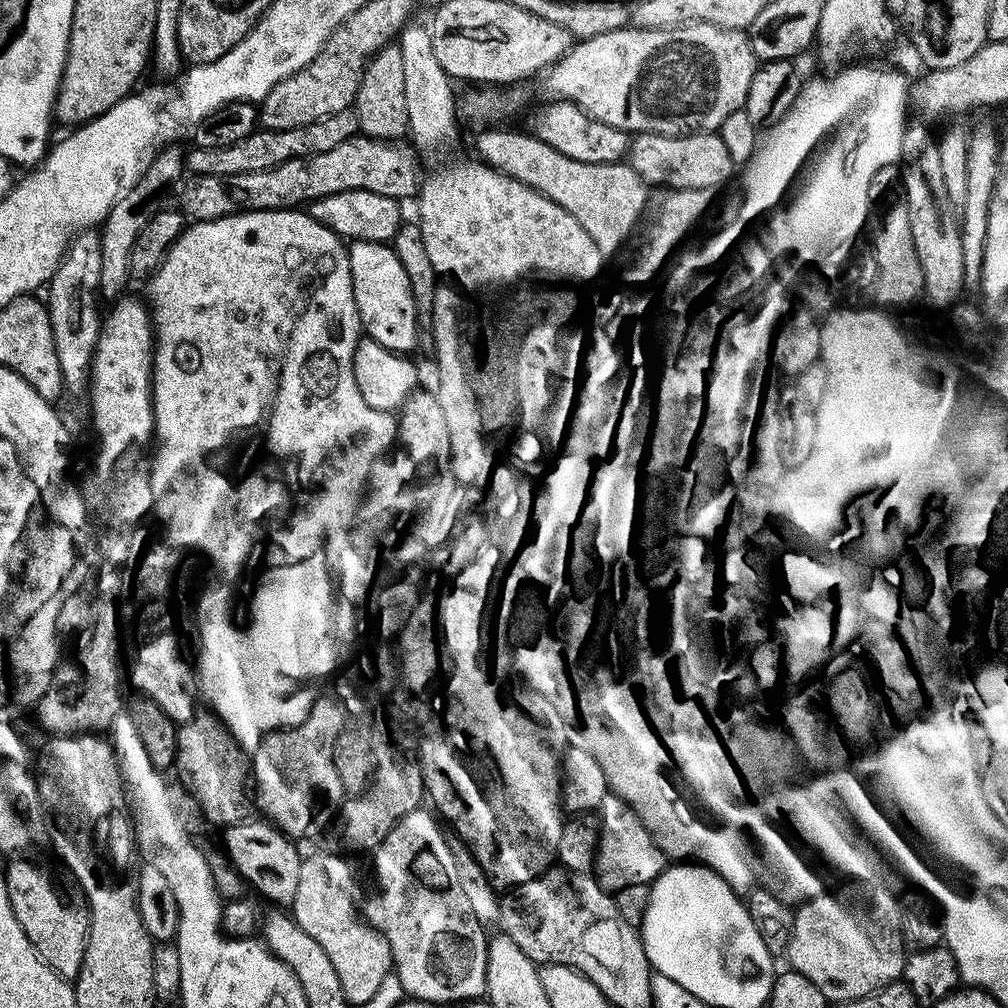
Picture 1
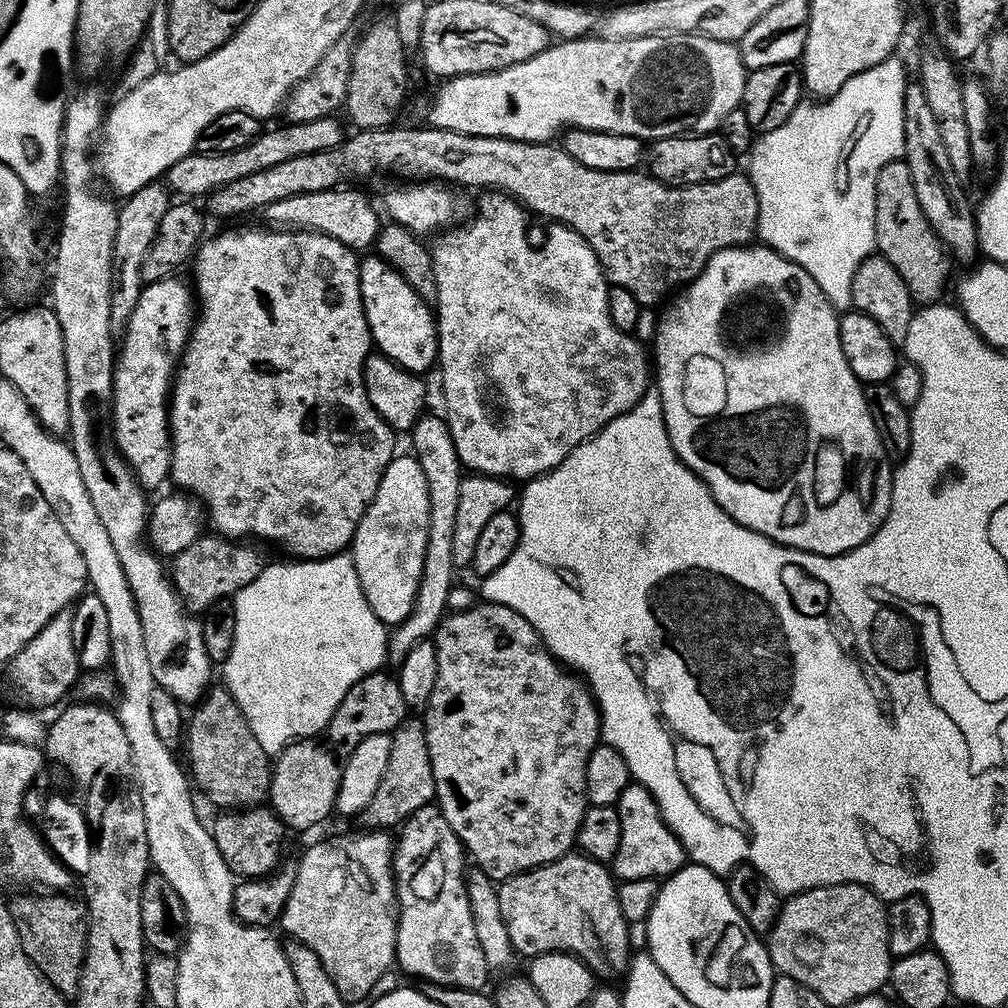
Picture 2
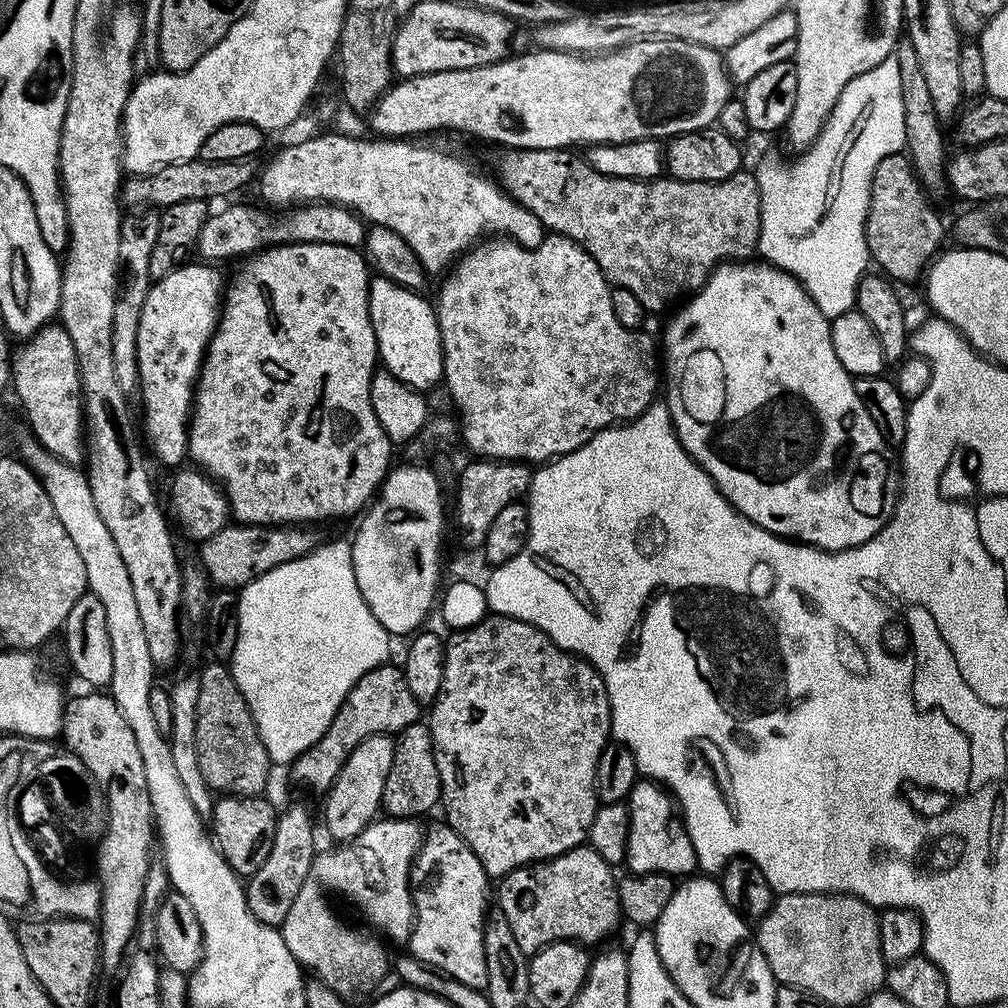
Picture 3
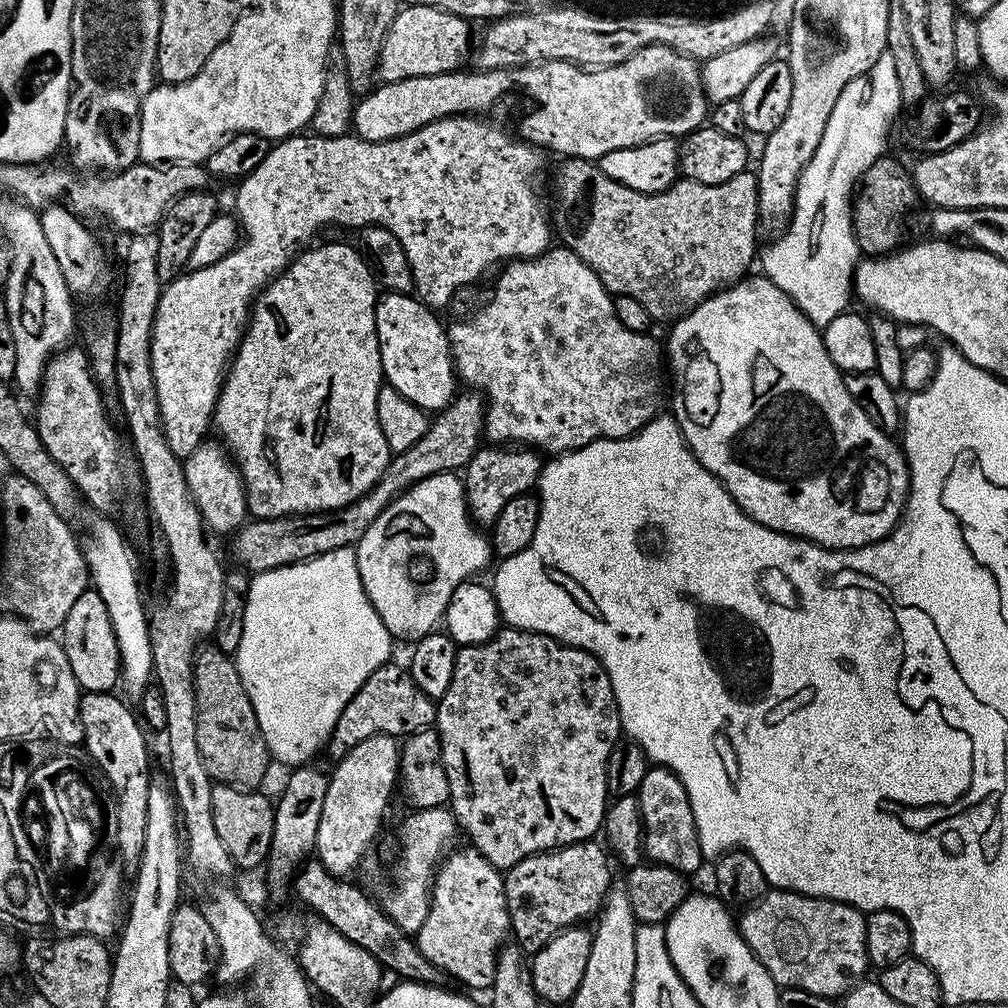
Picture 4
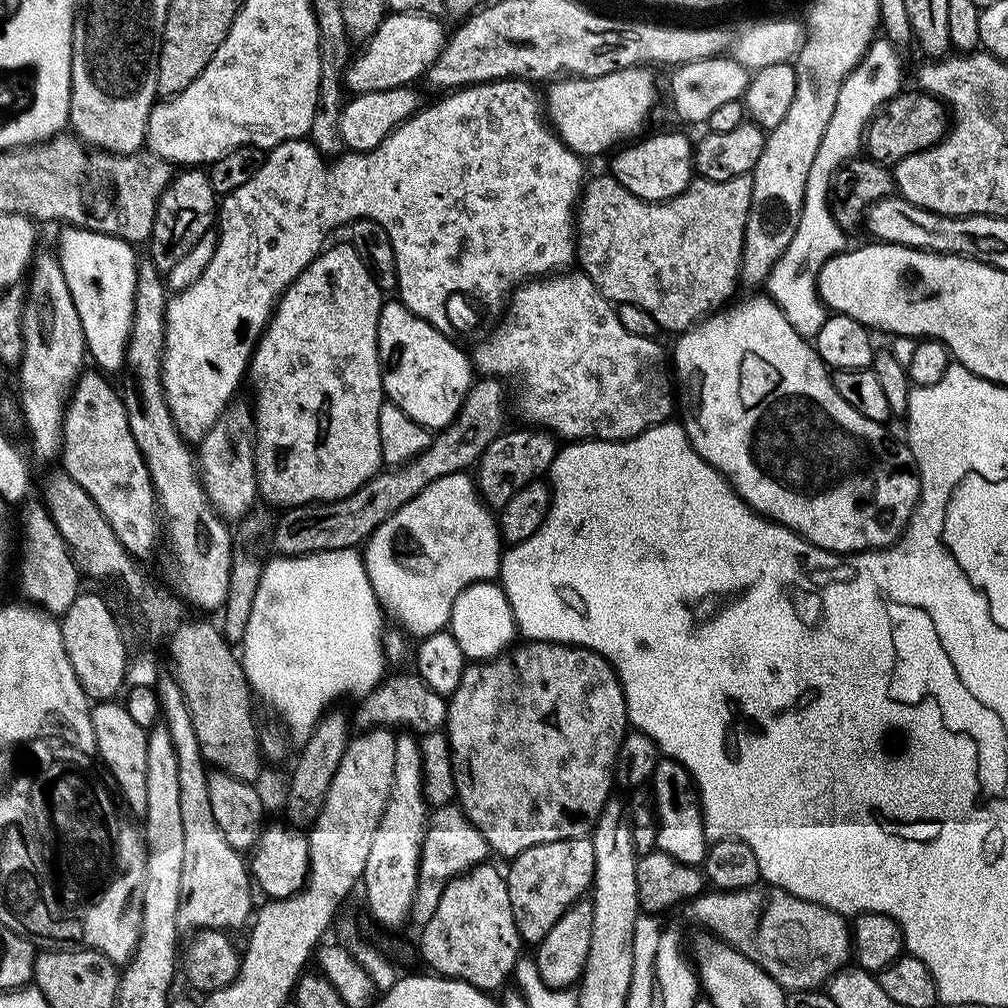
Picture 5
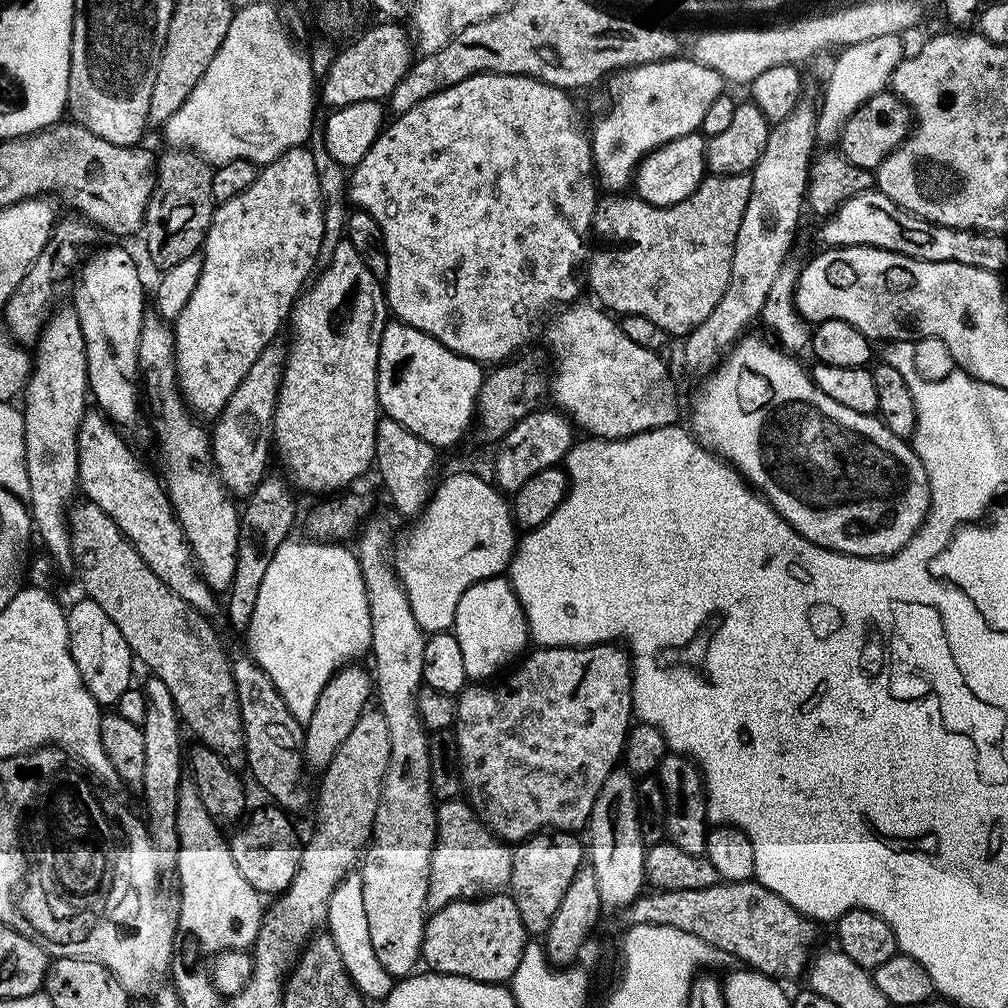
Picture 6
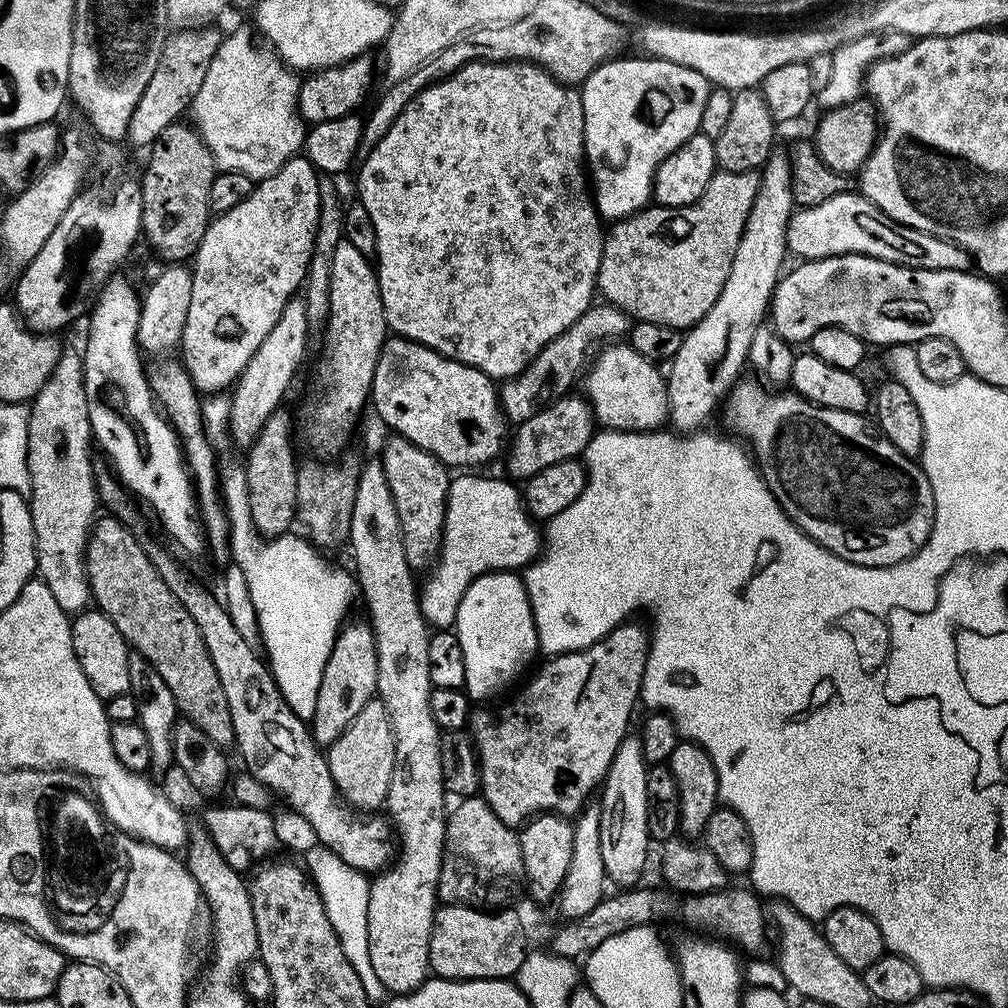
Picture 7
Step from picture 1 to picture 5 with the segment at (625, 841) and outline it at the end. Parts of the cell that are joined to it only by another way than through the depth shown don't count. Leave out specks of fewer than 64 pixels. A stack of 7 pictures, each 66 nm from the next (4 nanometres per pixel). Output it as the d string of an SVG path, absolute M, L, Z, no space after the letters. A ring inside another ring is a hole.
M661 758L658 766L654 766L650 791L658 822L657 849L670 854L670 858L678 858L678 862L703 865L708 857L710 841L704 829L704 812L700 808L700 794L686 766L682 766L676 760Z

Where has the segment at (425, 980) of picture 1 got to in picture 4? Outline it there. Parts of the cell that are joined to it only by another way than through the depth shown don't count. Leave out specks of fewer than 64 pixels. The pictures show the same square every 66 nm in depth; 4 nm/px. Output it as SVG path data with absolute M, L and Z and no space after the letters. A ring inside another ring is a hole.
M463 846L455 852L449 851L441 859L432 877L432 905L430 914L426 914L426 922L422 922L422 930L415 933L417 946L434 962L436 968L446 970L453 981L465 984L468 988L491 989L496 969L496 956L504 947L510 936L510 918L504 893L504 877L501 869L495 868L482 854L471 846Z

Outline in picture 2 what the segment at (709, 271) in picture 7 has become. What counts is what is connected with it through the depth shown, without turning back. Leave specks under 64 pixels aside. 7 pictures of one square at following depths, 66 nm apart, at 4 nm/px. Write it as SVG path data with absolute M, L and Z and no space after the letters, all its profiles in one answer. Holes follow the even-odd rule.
M369 128L356 130L344 143L318 154L306 154L290 158L290 162L278 162L270 170L238 178L238 182L226 182L218 190L206 197L206 212L209 217L217 216L228 220L246 212L259 213L266 206L282 198L298 194L310 194L318 190L339 188L345 182L352 182L355 176L376 176L387 168L396 172L409 172L412 178L437 178L444 182L477 184L480 190L495 190L519 200L529 213L549 216L549 221L564 224L574 229L594 250L598 262L604 268L609 285L617 284L630 294L641 306L656 306L675 284L687 286L700 275L706 262L719 248L739 248L747 245L757 235L758 194L751 179L744 174L733 174L716 180L713 184L685 184L677 186L664 184L644 170L631 172L611 172L610 170L590 170L582 162L574 162L563 147L555 143L535 144L511 140L501 136L475 136L458 134L449 128Z

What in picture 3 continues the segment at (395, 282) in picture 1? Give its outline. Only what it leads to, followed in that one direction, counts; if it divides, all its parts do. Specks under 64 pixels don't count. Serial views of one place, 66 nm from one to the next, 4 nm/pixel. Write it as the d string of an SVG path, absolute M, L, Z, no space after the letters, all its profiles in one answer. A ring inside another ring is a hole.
M379 274L371 277L368 286L368 309L376 335L379 363L387 372L394 374L394 378L421 394L444 379L444 351L436 309L424 298L421 293L411 292L409 288L398 286Z

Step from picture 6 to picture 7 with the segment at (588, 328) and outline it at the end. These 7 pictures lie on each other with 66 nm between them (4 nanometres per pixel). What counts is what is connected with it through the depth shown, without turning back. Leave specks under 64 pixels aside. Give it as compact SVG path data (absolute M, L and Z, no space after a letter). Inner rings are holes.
M612 342L601 347L582 376L582 395L592 408L595 423L613 432L659 429L663 425L660 423L669 419L668 382L665 373L656 368L659 367L653 361L642 358L627 342Z

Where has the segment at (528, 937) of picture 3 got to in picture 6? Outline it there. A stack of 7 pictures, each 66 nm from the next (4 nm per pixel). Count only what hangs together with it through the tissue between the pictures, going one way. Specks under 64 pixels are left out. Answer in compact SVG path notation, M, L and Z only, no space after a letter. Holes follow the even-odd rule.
M553 831L551 834L537 834L529 840L521 840L512 848L512 882L510 895L518 906L518 914L524 923L525 933L547 933L562 898L574 882L580 869L586 864L586 848L576 834Z

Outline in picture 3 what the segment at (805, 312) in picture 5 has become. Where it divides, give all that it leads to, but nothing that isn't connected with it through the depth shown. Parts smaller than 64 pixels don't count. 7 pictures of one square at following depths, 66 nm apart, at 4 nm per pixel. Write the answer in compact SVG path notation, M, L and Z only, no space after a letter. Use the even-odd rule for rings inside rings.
M893 54L845 86L816 141L801 151L792 165L768 160L755 169L760 187L759 255L799 280L816 304L823 305L824 300L844 300L847 296L849 299L850 286L859 284L866 275L864 267L869 266L870 259L864 227L871 206L872 175L882 158L905 151L905 138L902 85L898 79L898 58Z

